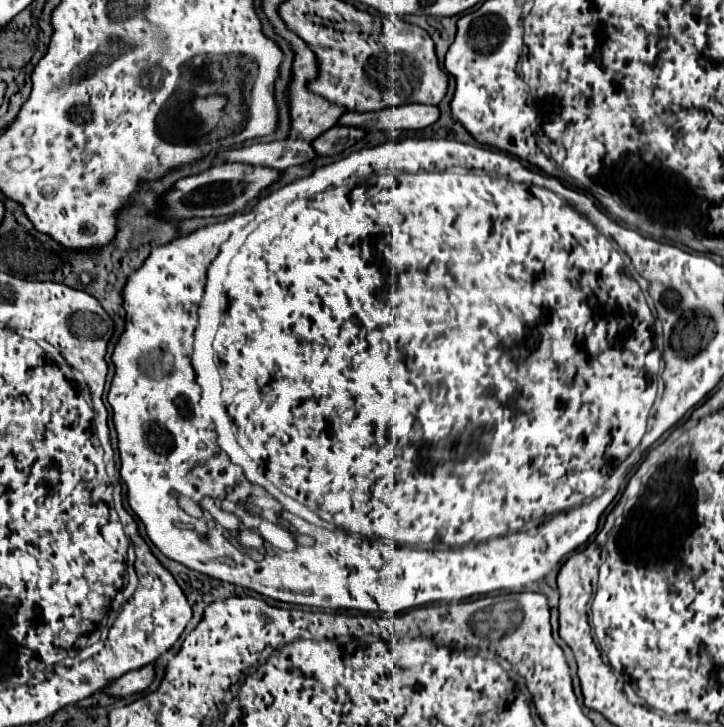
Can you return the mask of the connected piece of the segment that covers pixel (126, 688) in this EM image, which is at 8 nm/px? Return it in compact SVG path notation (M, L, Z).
M144 666L140 670L134 672L126 672L122 678L116 678L116 682L112 682L112 686L108 686L108 690L102 690L108 696L114 698L124 698L136 692L144 692L154 678L154 666Z

